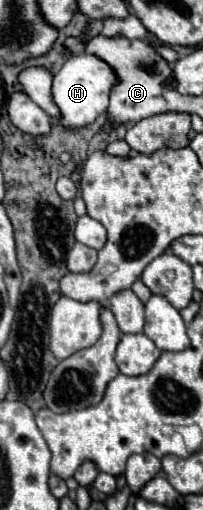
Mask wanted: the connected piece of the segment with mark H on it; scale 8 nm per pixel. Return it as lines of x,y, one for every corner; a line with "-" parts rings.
77,54
69,58
53,78
53,100
63,112
63,120
59,120
59,124
65,128
83,128
91,124
109,108
111,86
115,86
115,82
119,82
115,70
95,54

